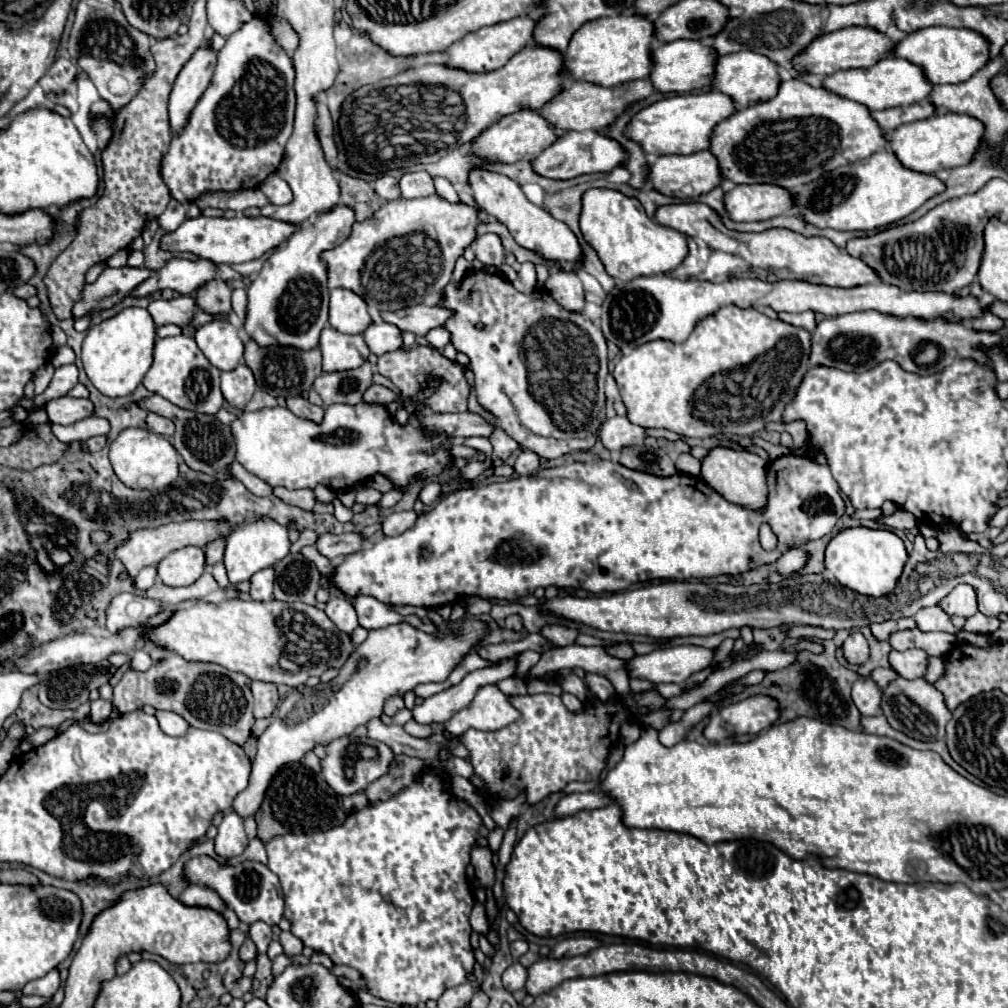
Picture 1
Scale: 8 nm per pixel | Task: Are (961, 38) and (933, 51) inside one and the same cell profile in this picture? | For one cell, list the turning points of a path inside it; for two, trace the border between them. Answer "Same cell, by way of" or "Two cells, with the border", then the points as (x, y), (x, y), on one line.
Same cell, by way of (968, 51), (944, 64)

